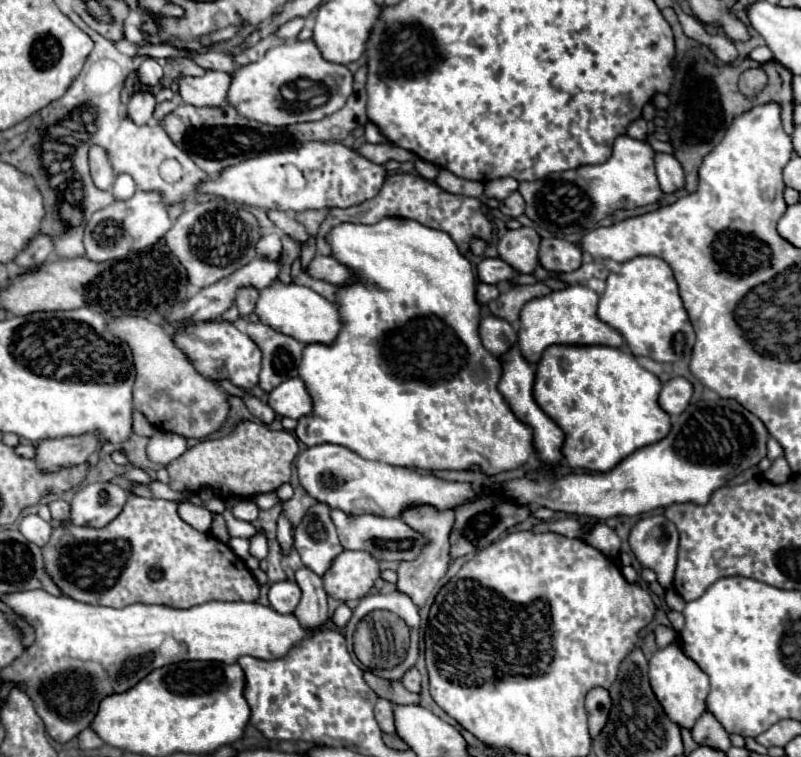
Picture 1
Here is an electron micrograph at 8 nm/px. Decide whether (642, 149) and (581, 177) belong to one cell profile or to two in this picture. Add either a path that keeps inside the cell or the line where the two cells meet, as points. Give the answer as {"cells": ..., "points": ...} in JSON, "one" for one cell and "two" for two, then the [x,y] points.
{"cells":"one","points":[[642,158],[615,170]]}

